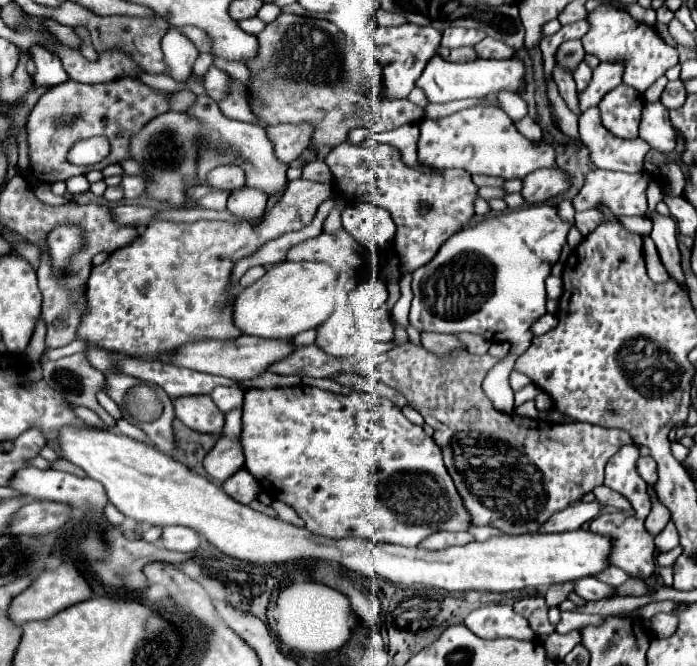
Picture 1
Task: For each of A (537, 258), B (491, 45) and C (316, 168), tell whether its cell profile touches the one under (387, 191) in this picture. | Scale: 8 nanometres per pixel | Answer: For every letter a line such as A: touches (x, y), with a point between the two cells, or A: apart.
A: touches (442, 244)
B: apart
C: touches (328, 168)

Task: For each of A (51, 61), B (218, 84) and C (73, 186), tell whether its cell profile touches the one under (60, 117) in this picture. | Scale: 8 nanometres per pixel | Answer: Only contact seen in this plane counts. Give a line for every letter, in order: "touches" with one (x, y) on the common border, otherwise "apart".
A: touches (58, 84)
B: apart
C: touches (74, 175)

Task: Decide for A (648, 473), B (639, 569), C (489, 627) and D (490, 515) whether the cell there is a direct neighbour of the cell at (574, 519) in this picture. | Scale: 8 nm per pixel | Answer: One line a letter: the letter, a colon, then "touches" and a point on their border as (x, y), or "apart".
A: apart
B: touches (596, 516)
C: apart
D: touches (558, 512)

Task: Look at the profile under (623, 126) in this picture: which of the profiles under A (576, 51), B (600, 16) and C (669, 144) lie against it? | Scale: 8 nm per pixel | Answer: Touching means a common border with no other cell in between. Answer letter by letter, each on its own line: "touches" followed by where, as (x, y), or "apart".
A: apart
B: touches (633, 87)
C: touches (640, 118)

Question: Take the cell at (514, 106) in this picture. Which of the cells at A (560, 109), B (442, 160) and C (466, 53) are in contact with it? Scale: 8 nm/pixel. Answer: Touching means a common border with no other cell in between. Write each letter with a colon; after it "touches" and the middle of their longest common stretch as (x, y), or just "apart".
A: apart
B: touches (506, 113)
C: apart

